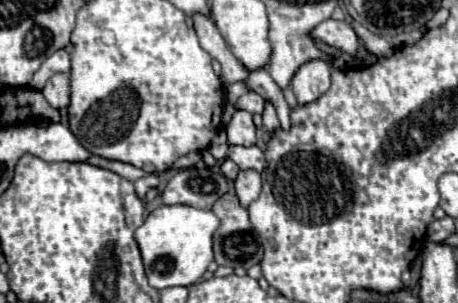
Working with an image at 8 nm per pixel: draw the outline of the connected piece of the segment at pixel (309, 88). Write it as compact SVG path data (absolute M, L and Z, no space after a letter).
M313 59L299 67L291 81L291 89L299 101L299 105L307 105L315 99L319 99L331 85L331 65Z

